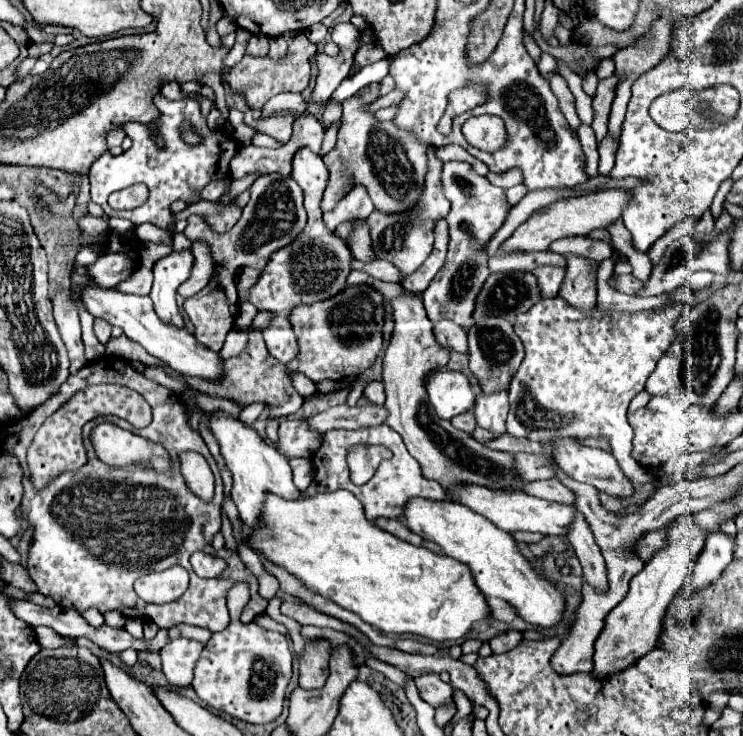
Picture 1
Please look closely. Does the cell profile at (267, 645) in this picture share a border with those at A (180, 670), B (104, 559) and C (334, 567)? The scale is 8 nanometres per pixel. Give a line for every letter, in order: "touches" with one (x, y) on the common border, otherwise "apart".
A: touches (194, 664)
B: touches (222, 629)
C: apart

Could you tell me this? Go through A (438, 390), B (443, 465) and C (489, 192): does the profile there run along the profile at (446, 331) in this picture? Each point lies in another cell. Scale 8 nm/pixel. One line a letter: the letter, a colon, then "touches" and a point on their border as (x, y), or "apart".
A: apart
B: touches (438, 341)
C: touches (442, 319)

